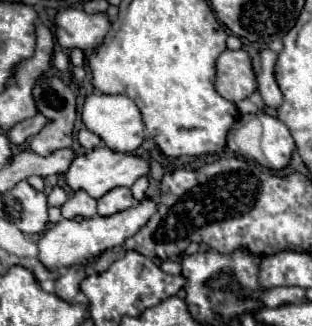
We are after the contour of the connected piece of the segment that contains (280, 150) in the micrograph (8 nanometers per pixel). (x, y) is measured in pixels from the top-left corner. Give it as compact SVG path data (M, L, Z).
M264 111L256 113L256 117L262 123L262 135L260 135L260 157L262 165L270 169L282 169L290 161L290 155L294 151L294 139L288 131L288 127L278 119Z

